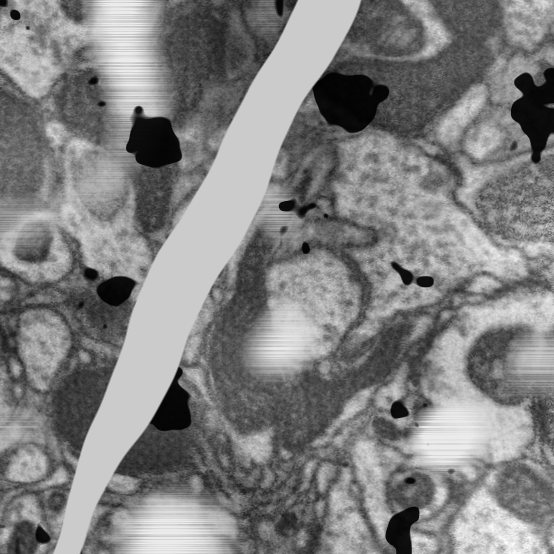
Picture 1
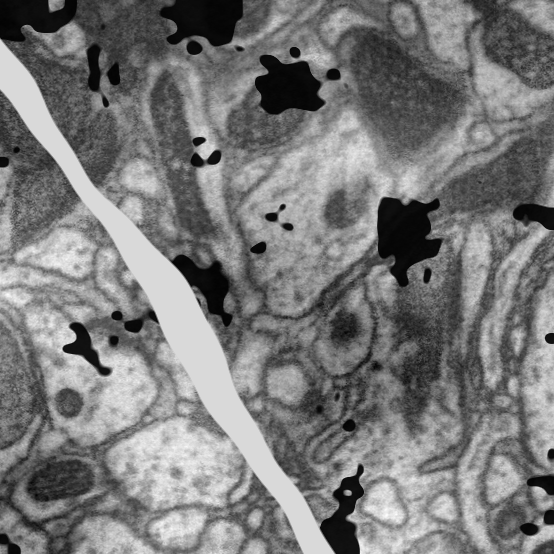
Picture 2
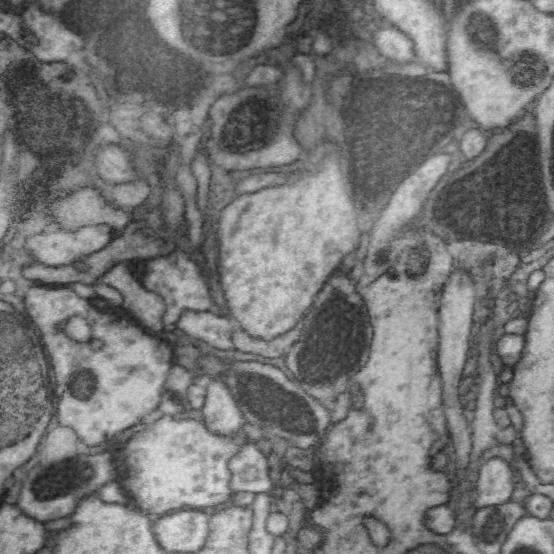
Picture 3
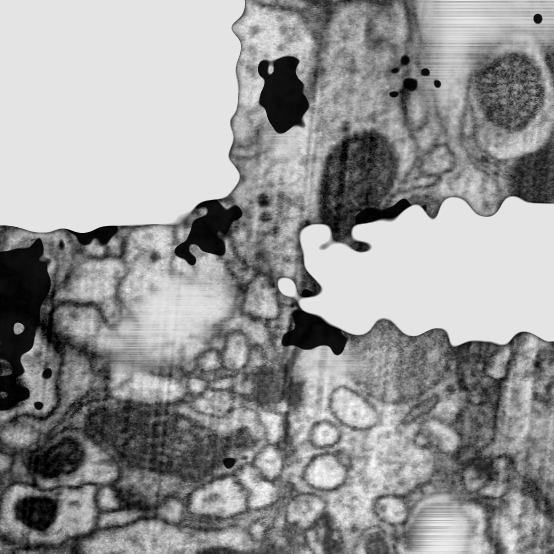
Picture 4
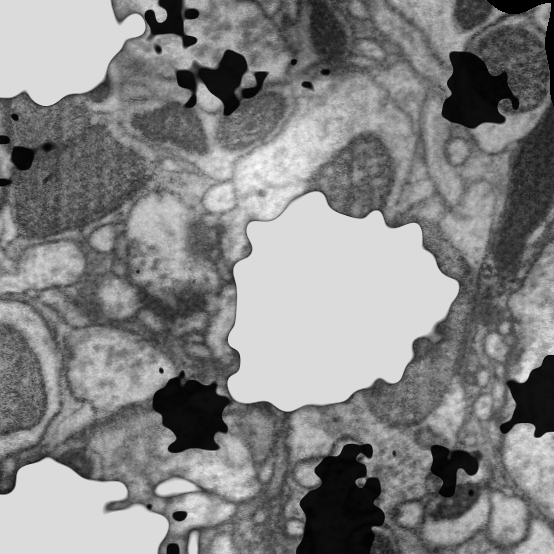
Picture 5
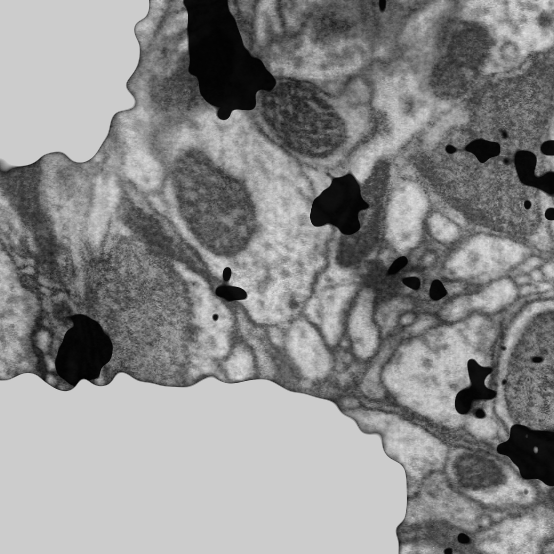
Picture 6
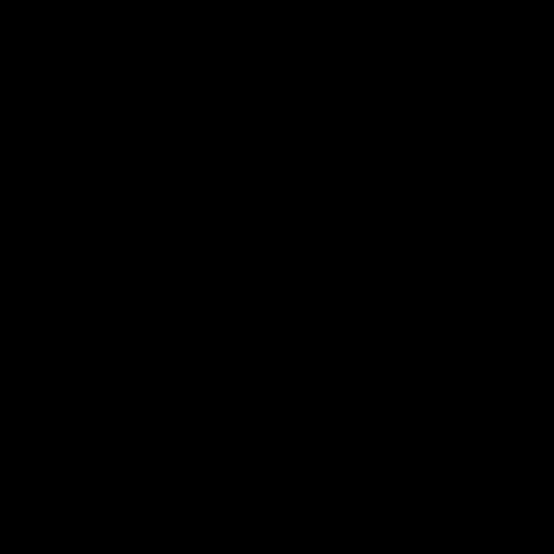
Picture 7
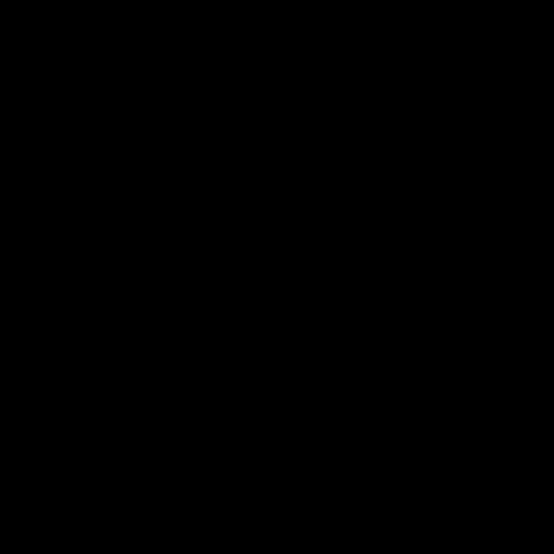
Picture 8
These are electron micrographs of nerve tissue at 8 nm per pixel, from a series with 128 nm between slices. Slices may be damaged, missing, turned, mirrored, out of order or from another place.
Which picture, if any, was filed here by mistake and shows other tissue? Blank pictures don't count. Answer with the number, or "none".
none

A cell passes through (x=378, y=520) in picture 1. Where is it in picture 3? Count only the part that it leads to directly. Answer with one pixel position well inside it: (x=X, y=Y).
(x=220, y=413)

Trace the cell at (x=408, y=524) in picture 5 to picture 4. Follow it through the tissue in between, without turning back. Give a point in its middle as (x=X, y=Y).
(x=393, y=510)

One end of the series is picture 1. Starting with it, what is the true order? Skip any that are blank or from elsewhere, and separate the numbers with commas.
1, 3, 2, 6, 5, 4

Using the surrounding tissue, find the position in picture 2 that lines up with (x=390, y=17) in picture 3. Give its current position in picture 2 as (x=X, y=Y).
(x=410, y=3)

